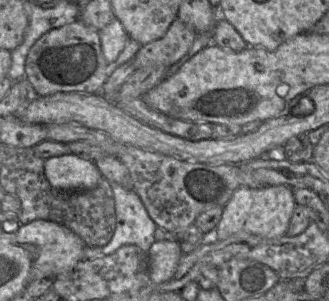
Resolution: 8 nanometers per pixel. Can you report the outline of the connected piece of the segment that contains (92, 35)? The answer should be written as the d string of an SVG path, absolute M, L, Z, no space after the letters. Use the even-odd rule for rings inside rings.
M78 19L42 35L26 57L24 79L38 97L59 93L99 94L108 76L109 64L102 52L99 31Z

